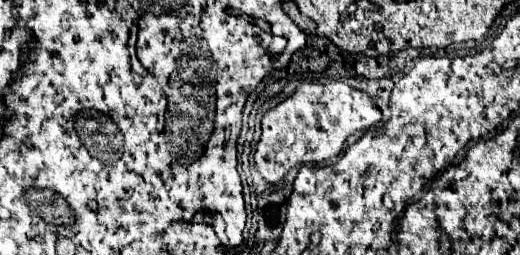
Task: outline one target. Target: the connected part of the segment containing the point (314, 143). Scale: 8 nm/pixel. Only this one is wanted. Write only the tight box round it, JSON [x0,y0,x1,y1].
[256,82,380,184]

